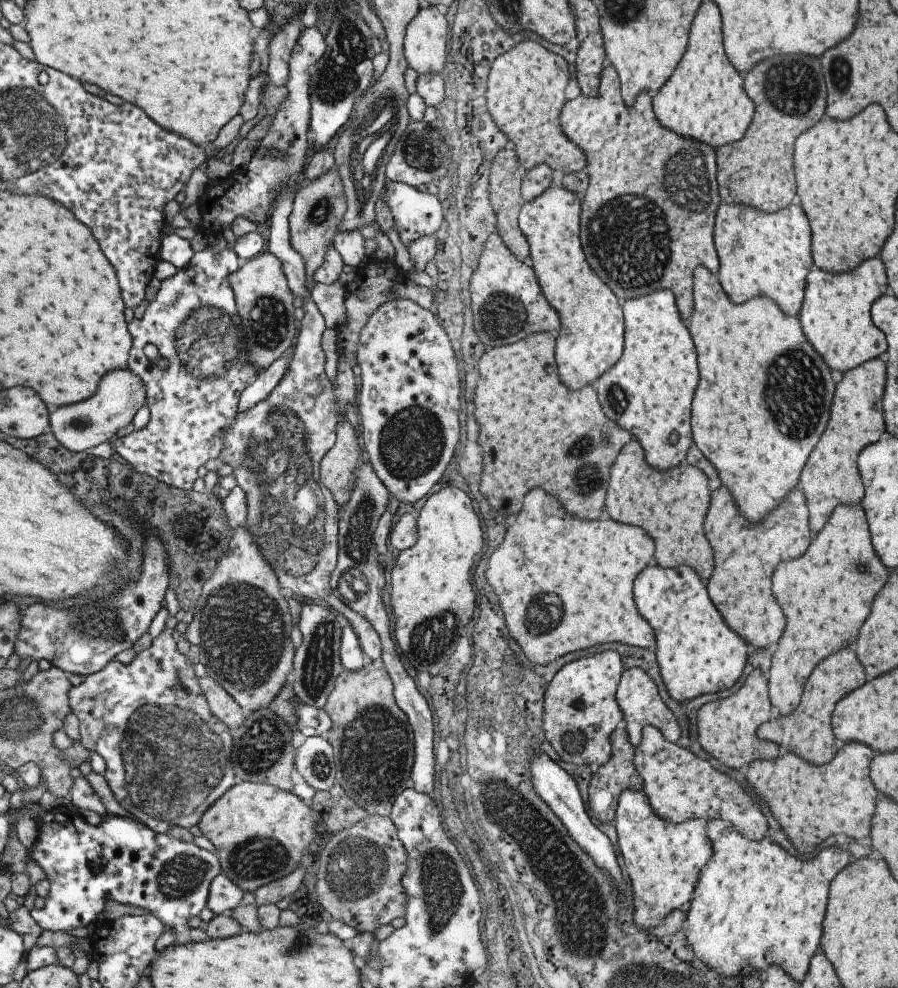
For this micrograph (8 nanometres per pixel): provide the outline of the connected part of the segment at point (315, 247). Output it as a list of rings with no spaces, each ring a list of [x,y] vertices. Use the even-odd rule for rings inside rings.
[[[334,167],[310,180],[309,184],[299,188],[292,196],[292,207],[288,216],[288,233],[291,246],[304,260],[308,291],[315,284],[311,275],[318,266],[321,266],[327,247],[332,244],[332,236],[342,221],[345,211],[346,198],[340,174]]]

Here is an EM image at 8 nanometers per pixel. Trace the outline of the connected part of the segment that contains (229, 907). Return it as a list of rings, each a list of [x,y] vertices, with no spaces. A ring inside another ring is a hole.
[[[219,873],[208,886],[206,906],[214,915],[228,914],[242,902],[242,890]]]

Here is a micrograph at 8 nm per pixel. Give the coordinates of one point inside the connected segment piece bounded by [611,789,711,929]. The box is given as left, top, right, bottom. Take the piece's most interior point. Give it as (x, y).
(662, 860)

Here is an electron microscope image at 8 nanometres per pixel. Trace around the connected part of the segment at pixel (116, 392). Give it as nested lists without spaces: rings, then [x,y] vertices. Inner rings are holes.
[[[128,368],[111,369],[97,383],[95,392],[85,400],[50,409],[48,426],[67,450],[78,453],[107,443],[120,428],[127,426],[134,414],[146,404],[143,381]]]

